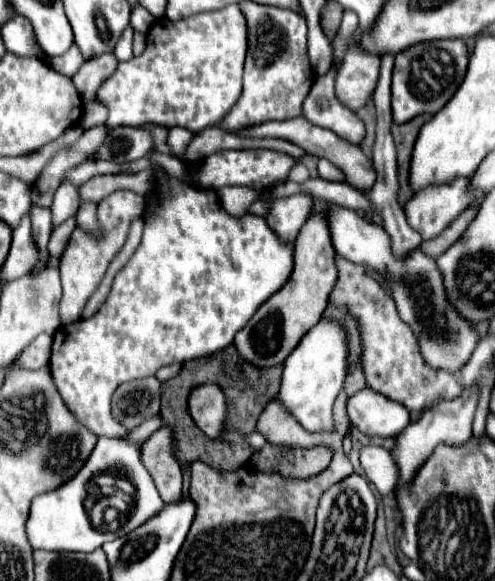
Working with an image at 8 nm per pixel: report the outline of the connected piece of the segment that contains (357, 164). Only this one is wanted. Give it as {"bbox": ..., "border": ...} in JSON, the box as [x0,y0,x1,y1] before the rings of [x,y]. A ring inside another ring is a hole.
{"bbox":[238,117,376,191],"border":[[[296,117],[296,119],[290,119],[290,121],[270,121],[266,125],[254,125],[254,129],[238,129],[240,137],[260,137],[260,139],[266,139],[266,137],[274,137],[274,139],[286,139],[286,141],[294,141],[294,145],[300,145],[306,153],[310,155],[316,155],[316,157],[326,157],[330,163],[334,163],[336,167],[340,167],[346,175],[346,181],[356,187],[356,189],[362,189],[362,191],[368,191],[374,181],[376,181],[376,173],[374,173],[374,165],[372,161],[362,153],[360,147],[356,145],[350,145],[350,141],[344,141],[342,137],[338,137],[336,133],[328,131],[328,129],[322,129],[318,125],[312,125],[310,121],[306,121],[304,117]]]}

